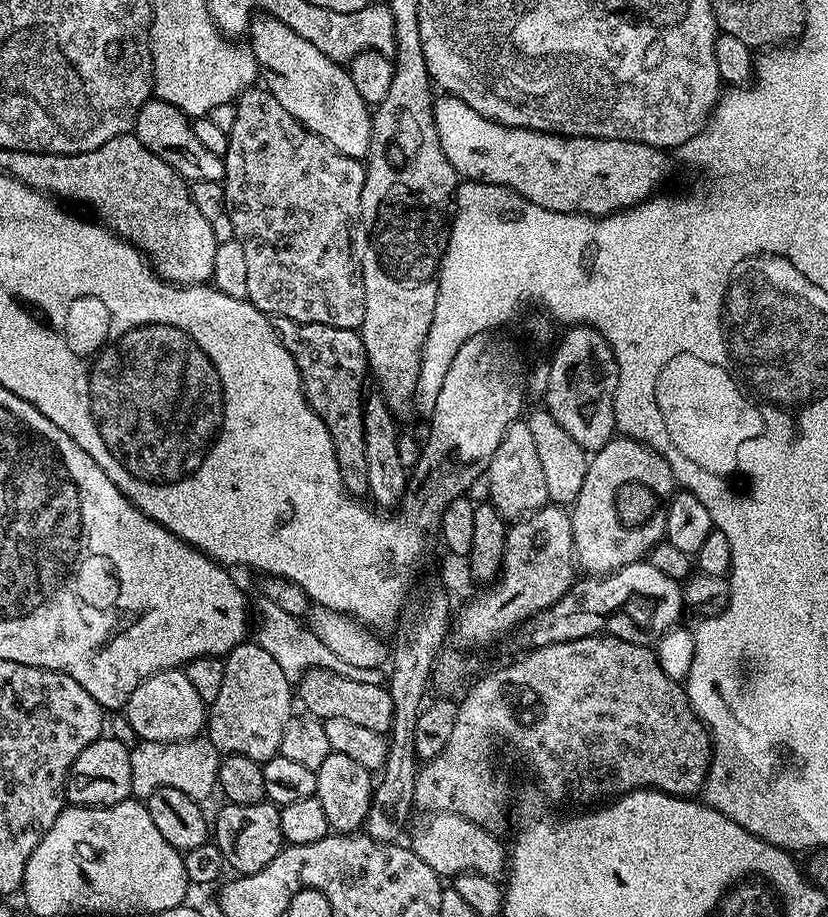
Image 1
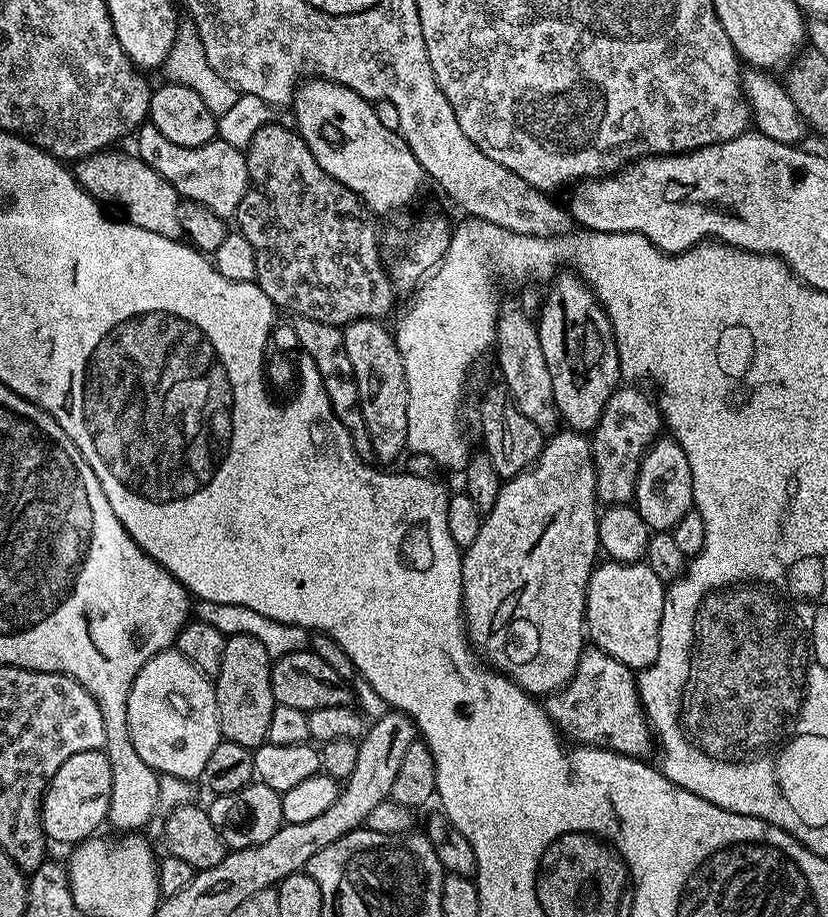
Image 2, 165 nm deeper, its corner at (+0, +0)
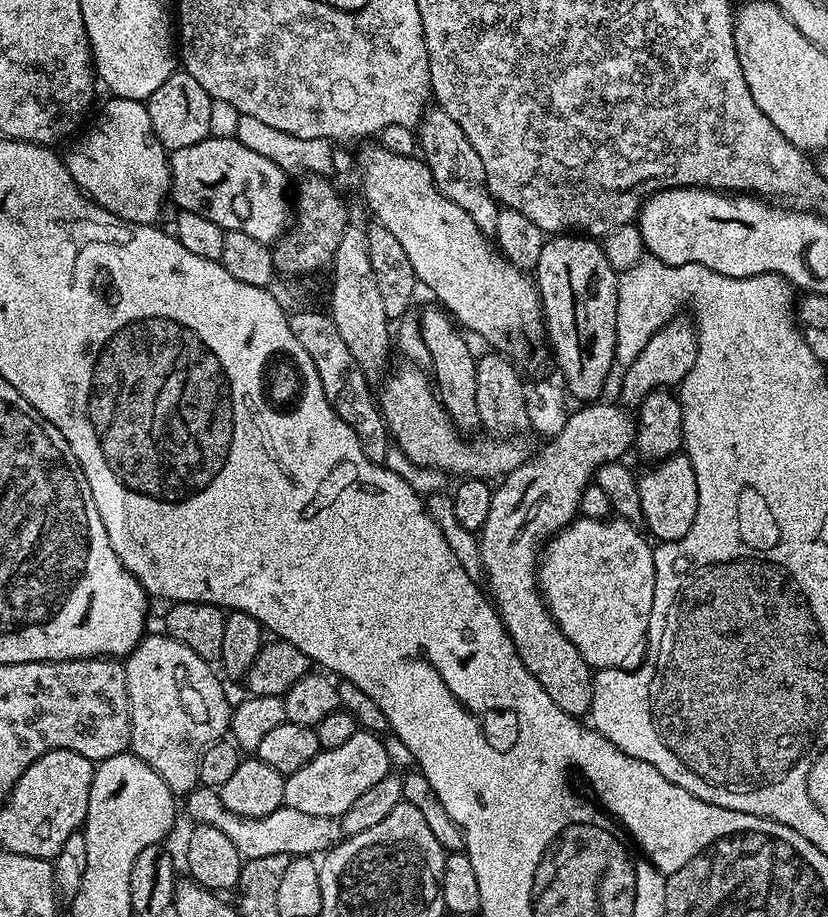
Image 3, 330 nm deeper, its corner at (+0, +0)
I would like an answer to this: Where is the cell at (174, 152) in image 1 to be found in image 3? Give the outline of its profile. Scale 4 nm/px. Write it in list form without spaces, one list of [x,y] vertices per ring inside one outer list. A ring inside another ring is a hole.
[[[209,136],[202,142],[194,142],[194,146],[186,146],[182,150],[172,152],[168,158],[168,169],[172,175],[170,189],[171,199],[176,199],[176,208],[182,212],[202,214],[202,218],[210,218],[210,222],[218,222],[225,232],[245,232],[250,238],[258,238],[258,242],[269,246],[284,235],[290,224],[290,184],[284,169],[270,158],[248,150],[242,142],[235,138],[218,138]]]

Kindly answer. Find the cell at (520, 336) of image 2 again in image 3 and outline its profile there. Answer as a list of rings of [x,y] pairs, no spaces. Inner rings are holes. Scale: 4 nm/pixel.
[[[432,106],[425,111],[420,119],[418,129],[418,148],[422,153],[422,159],[427,164],[430,174],[434,178],[434,186],[454,206],[459,206],[474,218],[474,226],[486,234],[495,233],[495,226],[498,225],[501,205],[490,194],[490,186],[486,182],[486,166],[482,166],[482,158],[478,158],[478,150],[470,146],[470,138],[462,134],[462,126],[450,118],[438,106]]]

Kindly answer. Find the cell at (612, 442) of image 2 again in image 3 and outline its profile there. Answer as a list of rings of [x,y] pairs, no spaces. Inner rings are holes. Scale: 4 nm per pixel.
[[[673,318],[670,323],[655,332],[650,342],[642,346],[642,354],[638,354],[638,358],[634,358],[634,362],[623,369],[619,399],[625,405],[639,406],[654,391],[675,389],[694,366],[694,358],[698,358],[696,325],[691,319],[680,319]]]

